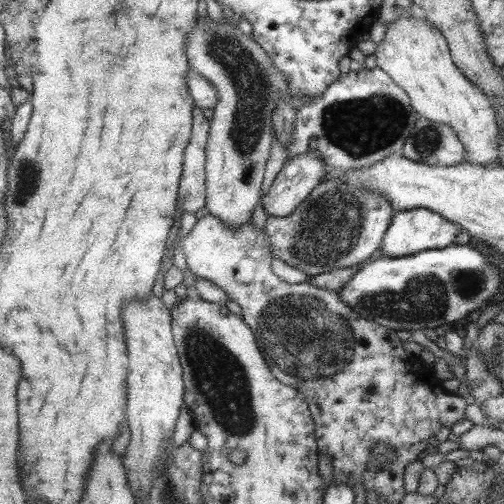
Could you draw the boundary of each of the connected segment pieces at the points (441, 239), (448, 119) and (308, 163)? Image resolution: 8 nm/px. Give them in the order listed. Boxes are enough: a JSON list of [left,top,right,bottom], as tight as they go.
[[379,208,460,258],[374,14,500,166],[260,152,328,216]]

